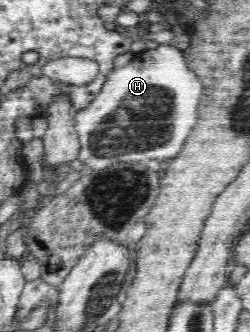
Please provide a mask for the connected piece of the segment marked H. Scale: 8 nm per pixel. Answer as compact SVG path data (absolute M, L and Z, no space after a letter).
M159 44L157 49L146 50L135 55L132 61L125 65L125 67L114 68L111 73L108 73L107 79L105 79L105 84L102 86L100 93L93 99L93 102L83 109L78 110L76 113L76 122L75 129L78 133L78 140L81 144L81 151L79 151L78 159L87 165L88 169L91 170L101 170L109 168L114 164L125 164L125 163L146 163L149 160L158 160L158 161L169 161L177 158L180 155L181 149L183 149L183 143L188 141L189 131L195 127L196 121L199 119L198 109L199 99L201 99L201 83L197 79L196 74L193 75L193 72L188 68L189 63L185 63L184 53L176 49L171 44Z

